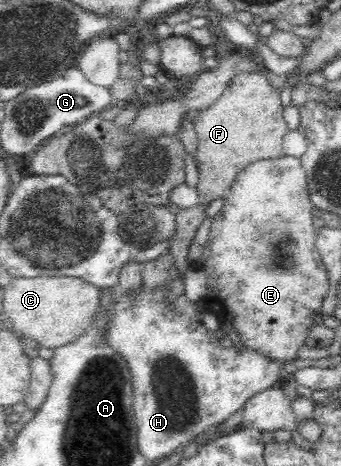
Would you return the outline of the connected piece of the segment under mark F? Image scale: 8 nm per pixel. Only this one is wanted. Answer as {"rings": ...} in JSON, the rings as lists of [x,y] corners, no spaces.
{"rings":[[[267,70],[241,73],[235,75],[223,94],[208,109],[193,113],[191,115],[194,130],[197,136],[198,168],[200,168],[198,190],[200,204],[209,205],[211,201],[225,198],[236,177],[247,167],[249,163],[285,157],[283,139],[289,131],[288,124],[283,116],[280,101],[280,89],[276,89],[267,75]]]}

